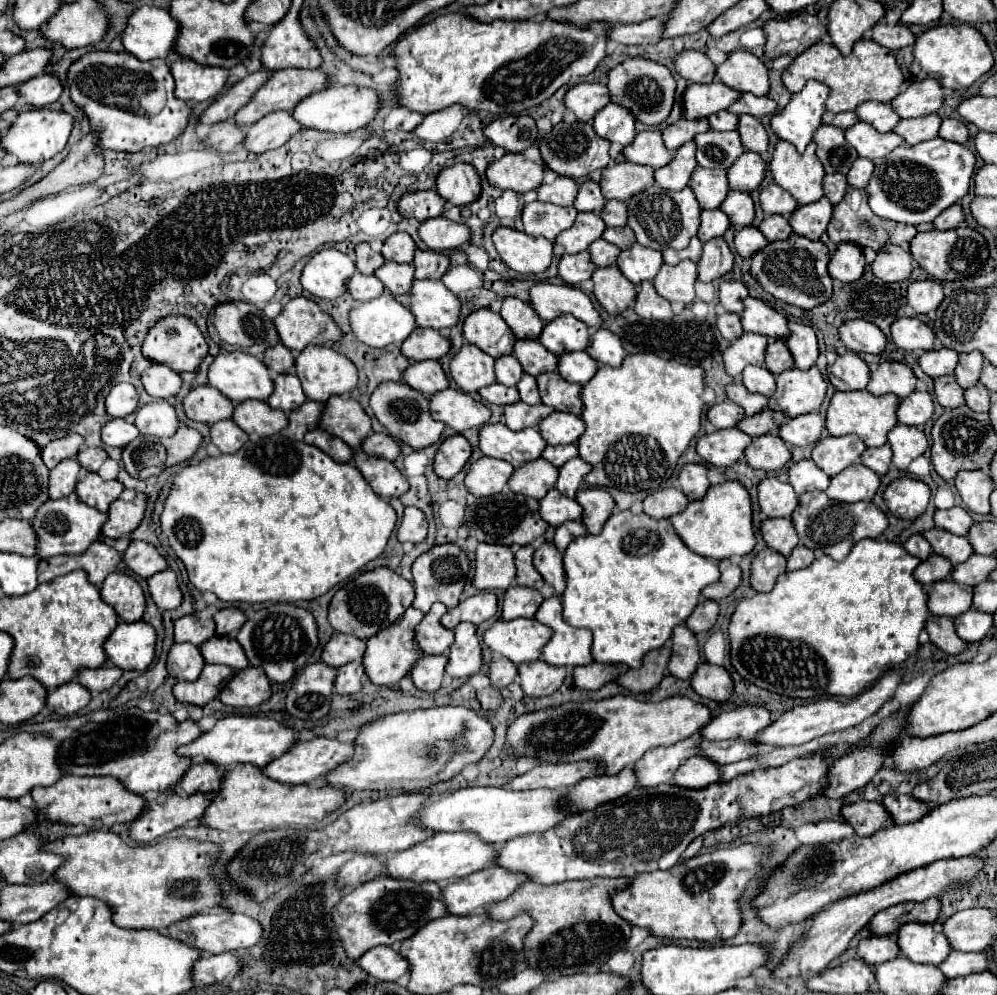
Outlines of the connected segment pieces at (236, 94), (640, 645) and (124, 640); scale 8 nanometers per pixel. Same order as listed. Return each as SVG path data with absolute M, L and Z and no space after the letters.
M259 70L245 76L205 110L205 114L201 116L201 122L215 124L221 120L231 120L237 114L237 110L241 110L241 106L245 106L271 76L273 76L273 70Z
M629 510L611 514L597 536L585 534L575 538L565 550L563 568L567 582L561 596L563 620L593 632L593 660L603 664L627 664L629 668L641 666L649 650L661 648L671 638L673 628L689 618L699 602L701 590L719 578L717 560L699 556L683 546L669 520L655 520L647 514L631 514Z
M143 620L119 626L103 642L107 662L121 670L145 670L155 654L155 630Z

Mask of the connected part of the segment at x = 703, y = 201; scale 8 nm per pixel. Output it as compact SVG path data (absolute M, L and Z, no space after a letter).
M697 166L691 174L689 188L693 190L693 194L703 210L719 208L729 192L727 174L723 170L709 170L709 168Z

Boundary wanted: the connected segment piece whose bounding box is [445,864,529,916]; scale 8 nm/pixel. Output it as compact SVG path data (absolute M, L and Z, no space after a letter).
M489 866L461 882L445 886L445 902L449 902L449 912L457 916L467 916L487 908L495 902L509 898L521 884L529 878L523 872L513 872L503 866Z

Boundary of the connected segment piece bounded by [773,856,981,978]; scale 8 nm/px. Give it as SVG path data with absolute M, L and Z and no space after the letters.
M969 856L969 858L955 858L955 860L937 860L933 864L927 864L927 866L921 866L921 868L915 868L911 872L905 872L893 880L887 880L883 882L881 886L873 888L873 890L865 890L865 892L859 892L859 894L851 894L831 906L827 906L823 912L819 912L813 920L813 926L807 934L805 940L799 940L791 950L789 954L785 956L783 964L773 972L775 978L789 978L789 976L805 976L805 974L819 974L821 970L825 970L829 966L831 960L839 958L851 938L863 928L869 924L869 920L889 908L889 906L895 906L899 902L907 902L907 900L913 900L913 902L923 902L931 896L937 896L941 898L957 880L969 880L975 876L975 872L979 872L981 868L981 860L977 856Z

